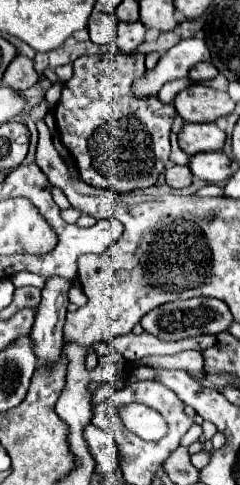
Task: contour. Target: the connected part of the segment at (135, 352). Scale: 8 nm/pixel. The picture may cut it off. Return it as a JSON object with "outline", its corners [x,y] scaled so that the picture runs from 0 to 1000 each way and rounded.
{"outline":[[[592,685],[583,693],[558,689],[525,689],[525,693],[492,693],[475,697],[458,709],[475,713],[483,726],[500,726],[525,742],[558,746],[583,742],[600,734],[633,734],[633,730],[742,730],[767,722],[858,722],[867,713],[900,709],[900,689],[858,689],[858,693],[817,693],[817,697],[783,697],[783,701],[733,701],[733,705],[692,705],[667,701],[633,689]]]}

